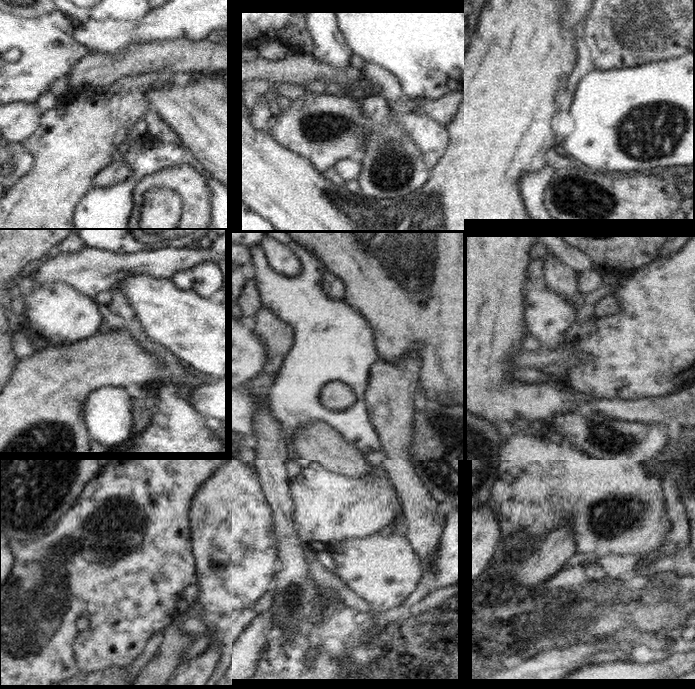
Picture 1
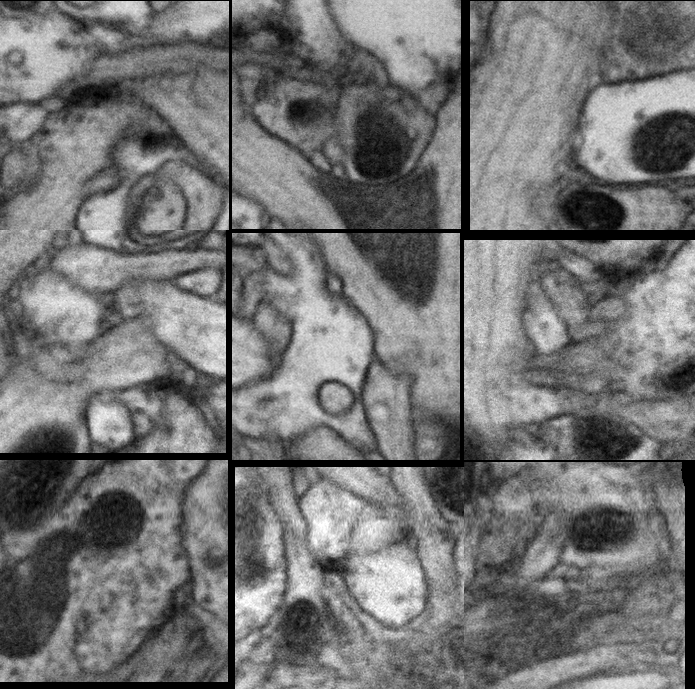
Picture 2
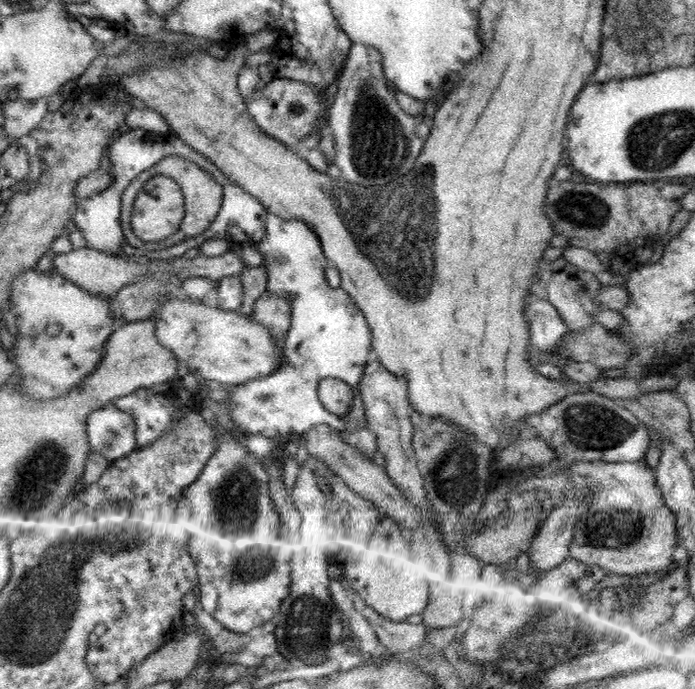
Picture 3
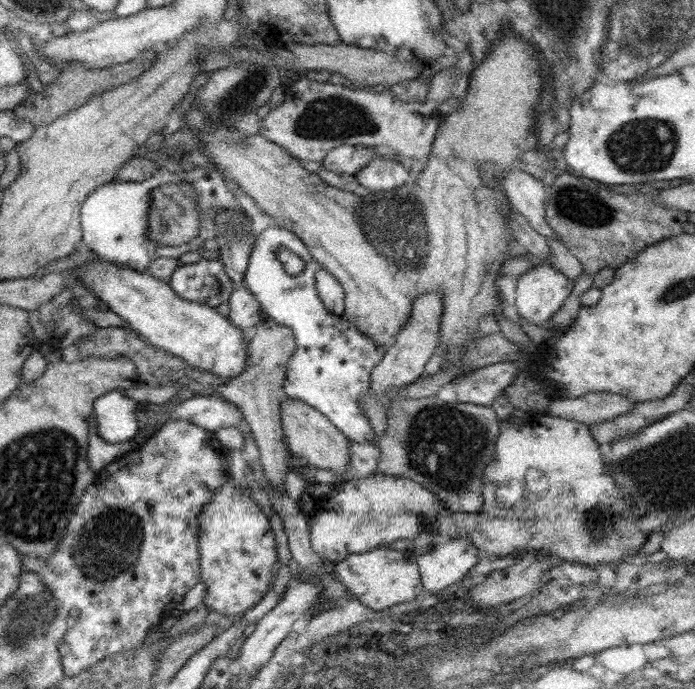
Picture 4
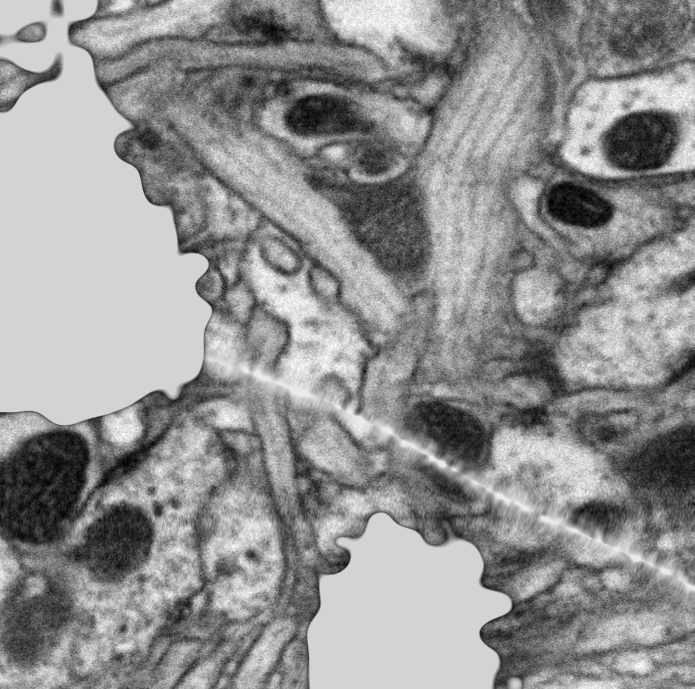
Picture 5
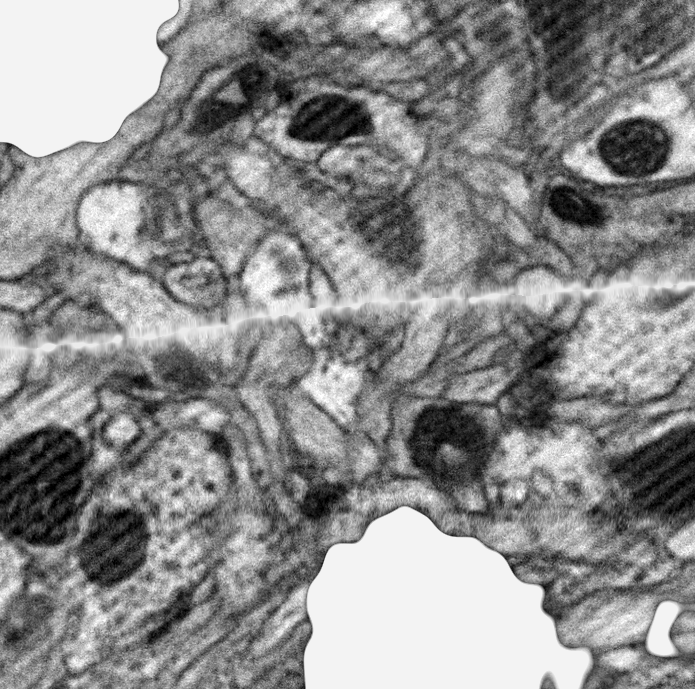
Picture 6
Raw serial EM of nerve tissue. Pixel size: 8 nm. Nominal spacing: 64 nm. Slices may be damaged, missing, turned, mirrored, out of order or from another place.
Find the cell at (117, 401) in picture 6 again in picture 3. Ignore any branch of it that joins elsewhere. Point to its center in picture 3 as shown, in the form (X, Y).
(110, 433)

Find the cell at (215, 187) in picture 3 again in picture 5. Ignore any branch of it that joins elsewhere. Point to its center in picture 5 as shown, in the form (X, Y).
(181, 188)

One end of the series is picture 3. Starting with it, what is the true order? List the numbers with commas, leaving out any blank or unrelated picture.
3, 2, 1, 5, 4, 6

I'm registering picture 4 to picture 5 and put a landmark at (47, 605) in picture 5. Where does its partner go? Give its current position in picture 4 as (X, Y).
(41, 602)

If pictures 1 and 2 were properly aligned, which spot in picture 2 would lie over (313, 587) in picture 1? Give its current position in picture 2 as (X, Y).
(322, 606)

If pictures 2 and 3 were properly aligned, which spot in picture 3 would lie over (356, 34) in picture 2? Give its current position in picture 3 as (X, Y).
(353, 34)

